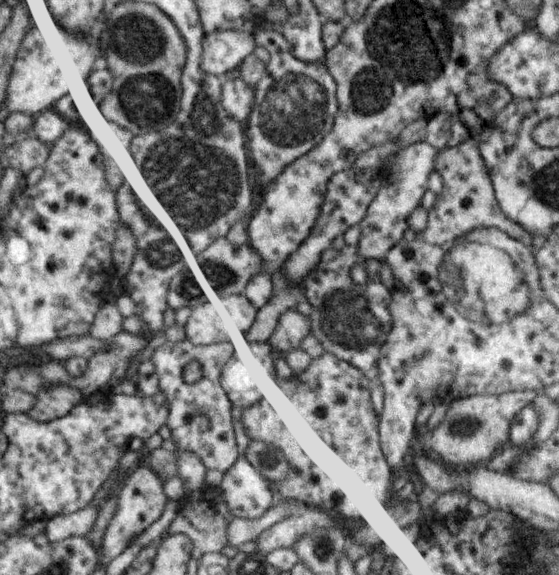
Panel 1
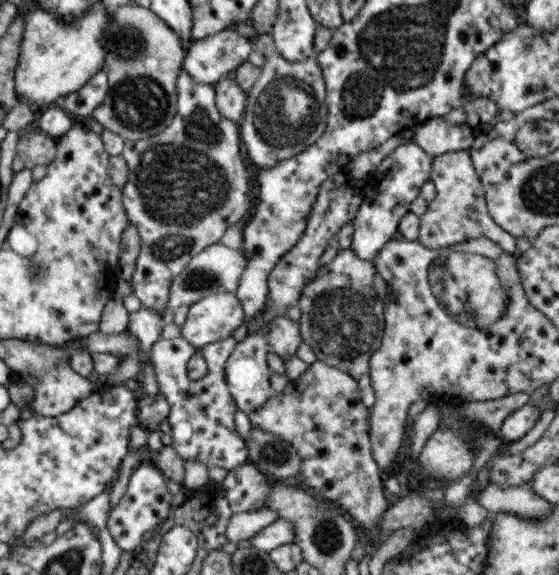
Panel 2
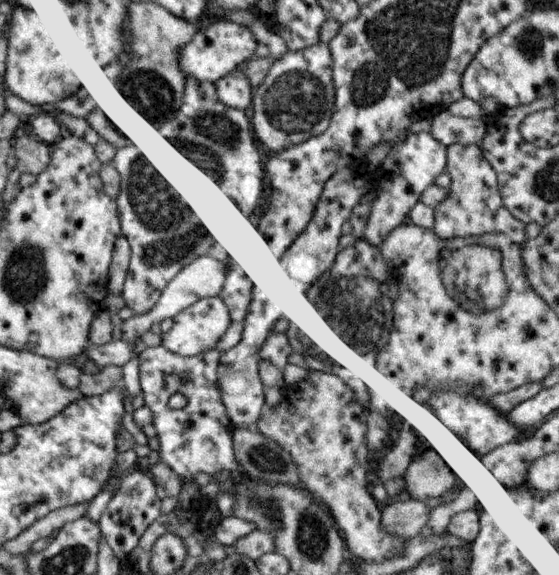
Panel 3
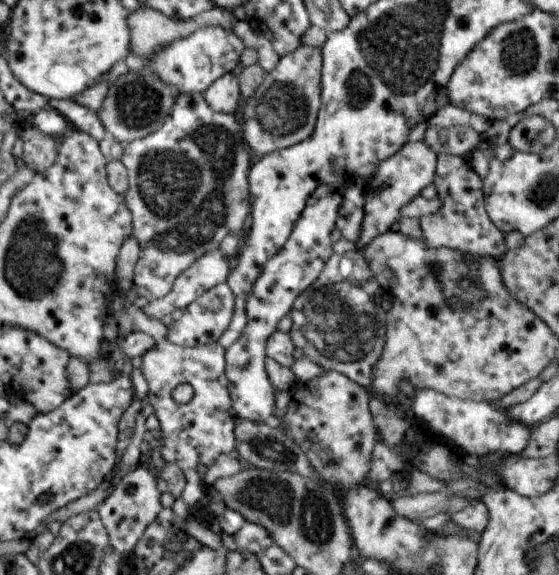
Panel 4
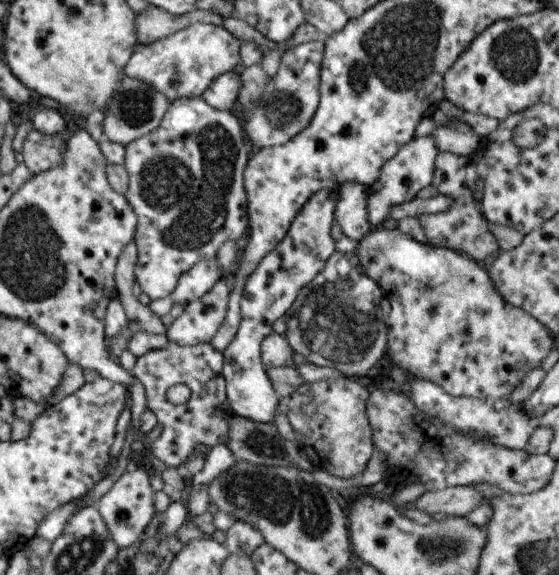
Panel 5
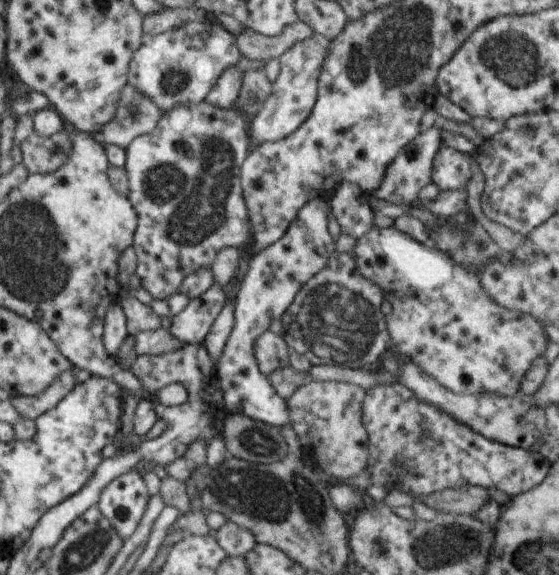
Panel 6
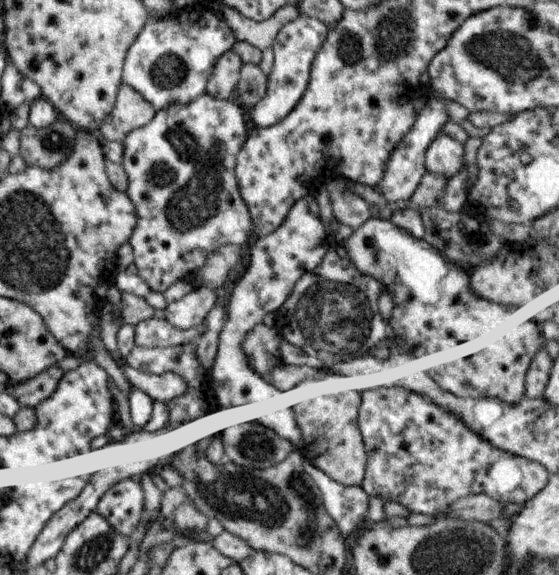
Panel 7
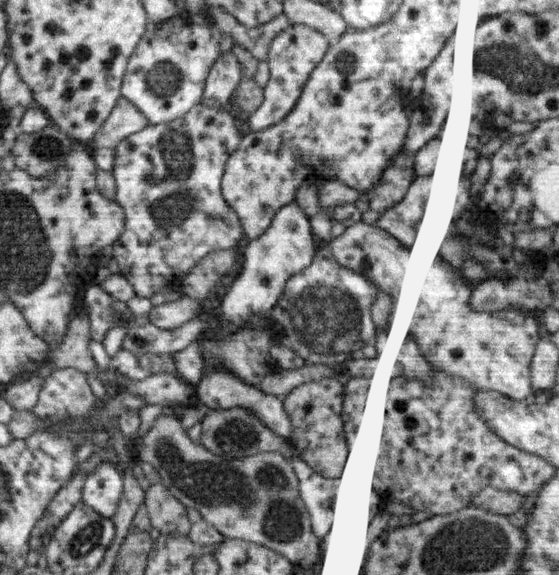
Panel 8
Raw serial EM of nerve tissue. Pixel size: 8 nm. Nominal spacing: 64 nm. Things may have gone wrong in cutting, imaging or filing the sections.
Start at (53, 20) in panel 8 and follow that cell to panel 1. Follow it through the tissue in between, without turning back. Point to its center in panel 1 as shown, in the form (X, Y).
(44, 70)

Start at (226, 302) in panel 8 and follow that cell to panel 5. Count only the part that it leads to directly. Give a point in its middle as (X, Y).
(269, 294)

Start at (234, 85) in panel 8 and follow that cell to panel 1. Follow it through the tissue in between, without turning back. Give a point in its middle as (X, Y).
(238, 97)

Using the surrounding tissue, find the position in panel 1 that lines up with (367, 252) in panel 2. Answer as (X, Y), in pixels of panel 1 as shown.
(375, 247)

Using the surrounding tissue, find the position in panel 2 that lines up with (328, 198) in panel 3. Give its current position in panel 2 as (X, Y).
(316, 209)

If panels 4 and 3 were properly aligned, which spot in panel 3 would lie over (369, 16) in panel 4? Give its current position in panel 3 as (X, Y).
(379, 7)

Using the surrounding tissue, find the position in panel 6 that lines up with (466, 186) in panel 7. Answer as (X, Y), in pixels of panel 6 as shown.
(469, 193)

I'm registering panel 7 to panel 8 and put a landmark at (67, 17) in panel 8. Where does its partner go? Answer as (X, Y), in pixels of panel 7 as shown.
(66, 8)

